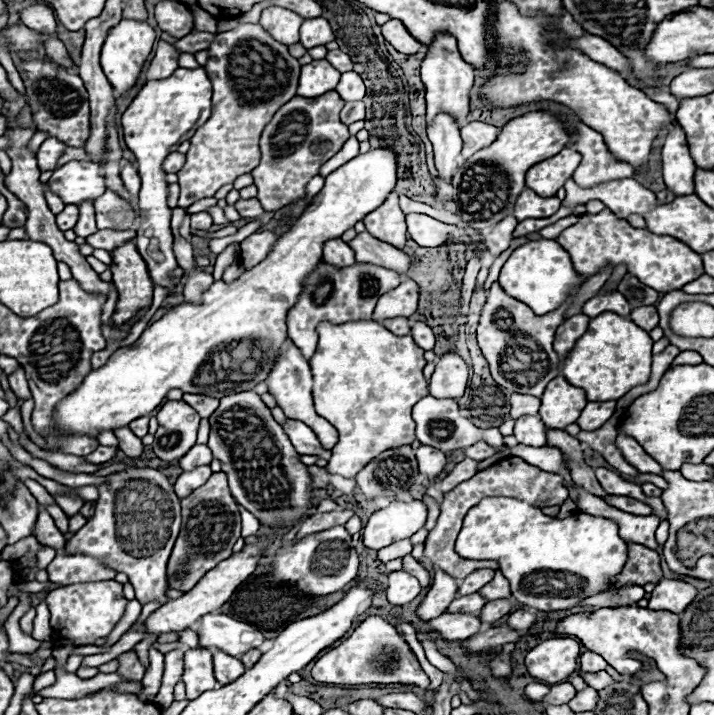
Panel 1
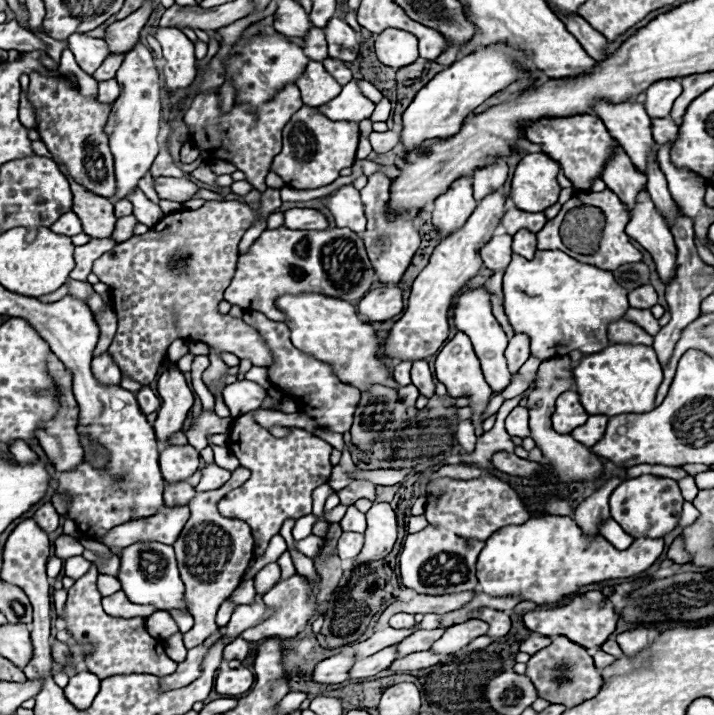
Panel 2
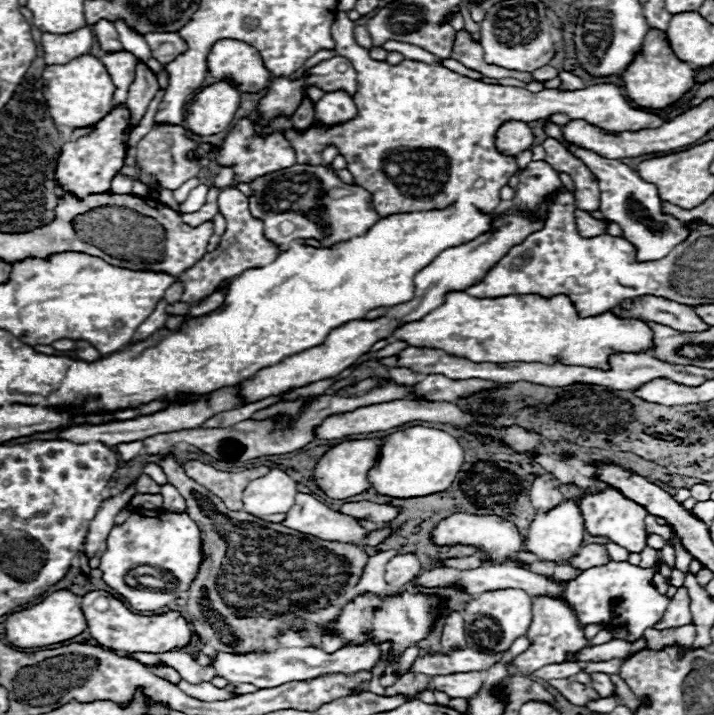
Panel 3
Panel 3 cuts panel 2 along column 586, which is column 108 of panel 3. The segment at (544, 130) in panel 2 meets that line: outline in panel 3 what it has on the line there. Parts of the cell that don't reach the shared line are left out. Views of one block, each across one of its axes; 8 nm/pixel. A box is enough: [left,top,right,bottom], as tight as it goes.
[56,108,130,198]

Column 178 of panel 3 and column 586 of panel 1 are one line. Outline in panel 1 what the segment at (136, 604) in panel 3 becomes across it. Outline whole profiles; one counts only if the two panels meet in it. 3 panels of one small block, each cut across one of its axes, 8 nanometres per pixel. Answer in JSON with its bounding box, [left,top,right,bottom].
[456,496,626,612]

